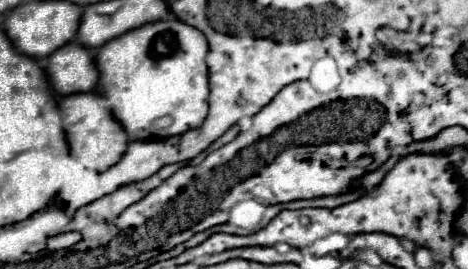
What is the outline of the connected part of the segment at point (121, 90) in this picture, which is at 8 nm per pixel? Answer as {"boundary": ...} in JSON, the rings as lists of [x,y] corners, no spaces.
{"boundary":[[[175,17],[159,19],[135,27],[111,41],[95,53],[95,67],[99,71],[97,91],[109,103],[113,117],[125,127],[125,133],[131,141],[143,141],[149,137],[173,137],[185,133],[189,129],[201,127],[207,117],[207,99],[209,99],[209,85],[207,85],[207,39],[195,27],[181,23]]]}

